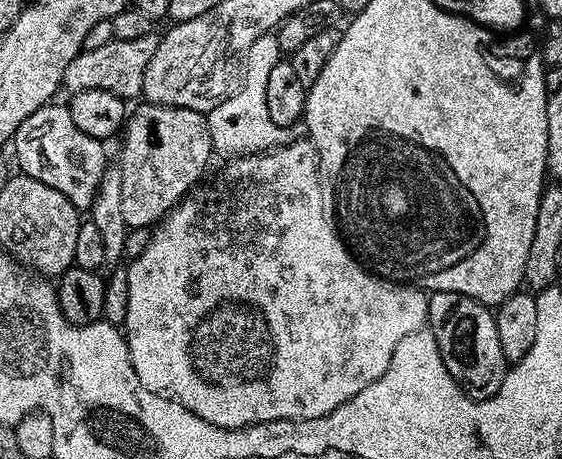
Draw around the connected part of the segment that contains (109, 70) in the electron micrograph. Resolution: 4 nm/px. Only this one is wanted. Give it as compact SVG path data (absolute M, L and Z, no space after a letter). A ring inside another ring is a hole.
M156 32L143 35L143 39L131 39L130 41L118 41L116 39L103 43L103 47L95 47L95 51L82 49L75 59L67 65L65 72L64 88L70 94L79 91L111 91L111 95L135 99L141 97L143 87L143 73L147 71L147 65L151 63L151 57L155 55L159 37Z

